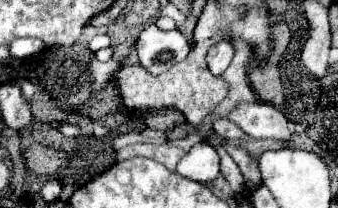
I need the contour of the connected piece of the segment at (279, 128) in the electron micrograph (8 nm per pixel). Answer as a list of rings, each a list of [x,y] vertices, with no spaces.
[[[262,101],[242,103],[228,115],[228,119],[234,121],[244,133],[248,133],[254,139],[288,141],[292,137],[286,127],[288,119],[270,103],[262,103]]]

